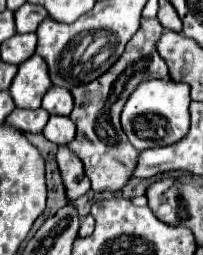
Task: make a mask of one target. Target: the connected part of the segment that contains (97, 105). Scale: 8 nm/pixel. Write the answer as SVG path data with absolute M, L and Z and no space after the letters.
M143 18L139 32L129 40L119 60L97 80L71 90L75 108L69 118L75 122L77 134L67 146L59 146L59 152L57 152L57 166L63 178L65 194L71 196L71 202L87 194L91 188L93 192L119 192L131 180L131 174L135 172L135 166L137 166L139 152L131 146L125 132L121 130L119 114L127 98L131 96L131 92L141 82L151 78L169 78L169 68L157 52L157 42L161 36L163 36L161 22L157 18Z

